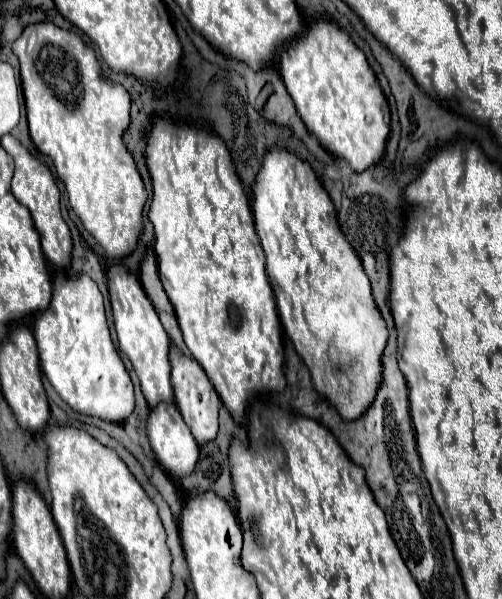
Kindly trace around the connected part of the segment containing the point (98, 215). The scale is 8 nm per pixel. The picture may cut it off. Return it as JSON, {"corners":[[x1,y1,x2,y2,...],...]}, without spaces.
{"corners":[[75,34,71,56,77,62,83,88,81,106,73,110,55,98,53,90,35,70,35,60,29,54,19,58,29,136,37,150,53,160,57,176,65,184,69,206,79,216,85,230,109,256,123,258,137,246,143,230,143,206,147,200,141,174,123,142,123,132,131,124,131,98,121,84,113,84,101,76,101,66,95,52]]}

